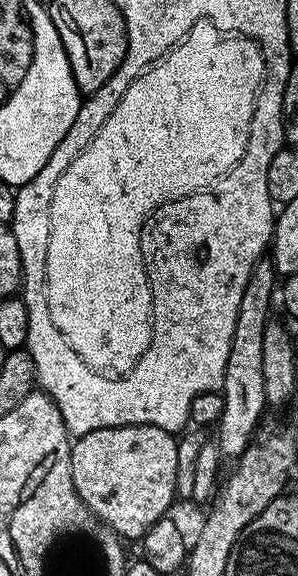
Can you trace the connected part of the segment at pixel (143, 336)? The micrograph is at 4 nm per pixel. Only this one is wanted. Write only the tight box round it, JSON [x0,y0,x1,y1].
[45,18,267,378]

